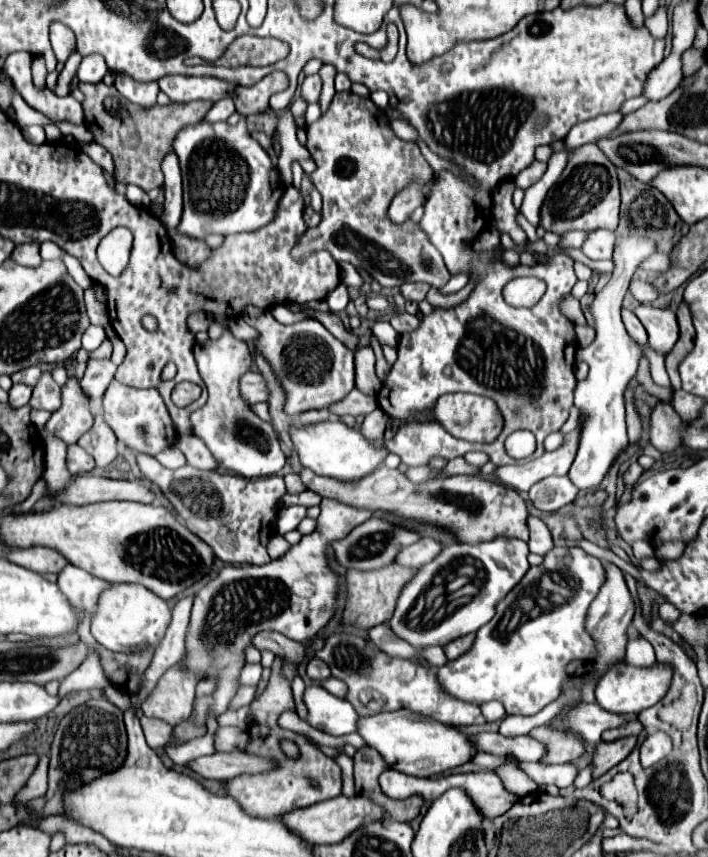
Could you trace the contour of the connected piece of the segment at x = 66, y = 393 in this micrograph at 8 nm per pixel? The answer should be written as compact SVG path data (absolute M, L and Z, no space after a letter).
M71 376L63 386L61 386L61 408L55 410L47 422L47 430L59 436L65 444L75 444L89 428L93 426L93 414L89 410L89 400L87 394L81 390L81 384L75 376Z

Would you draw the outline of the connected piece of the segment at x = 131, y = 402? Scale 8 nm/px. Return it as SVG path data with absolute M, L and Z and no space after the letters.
M111 382L105 398L103 398L103 410L105 410L105 420L113 428L115 436L129 448L155 456L167 448L171 448L177 440L177 432L173 426L173 420L165 408L163 398L155 388L151 390L135 390L127 388L119 382Z

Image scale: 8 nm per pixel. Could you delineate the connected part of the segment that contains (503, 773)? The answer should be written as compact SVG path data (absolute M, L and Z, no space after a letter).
M509 756L511 762L501 764L499 768L495 768L495 774L499 774L499 778L503 780L503 786L507 788L507 792L515 792L517 796L525 796L537 790L535 780L531 780L517 764L517 760L513 756Z

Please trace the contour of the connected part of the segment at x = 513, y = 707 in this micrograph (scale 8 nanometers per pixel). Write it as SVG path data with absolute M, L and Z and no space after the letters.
M577 546L563 548L563 562L559 560L553 568L531 566L521 584L499 602L493 620L477 632L473 648L437 670L439 684L463 702L499 700L507 714L537 714L559 698L567 662L595 658L593 638L585 632L585 614L603 582L601 560Z

